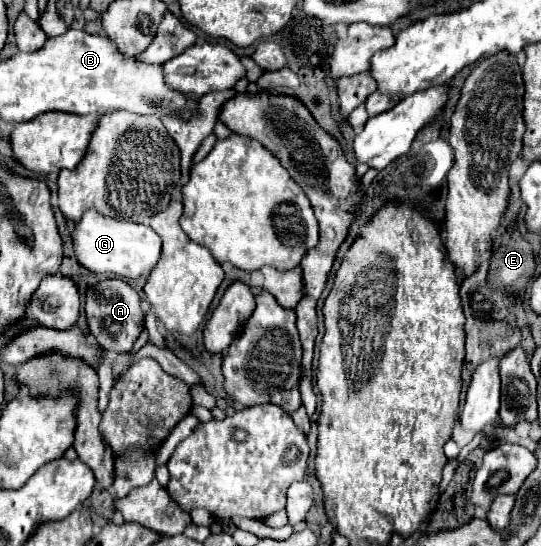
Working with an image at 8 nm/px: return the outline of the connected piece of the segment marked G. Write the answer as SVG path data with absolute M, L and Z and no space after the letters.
M85 211L71 229L77 261L95 275L113 275L121 279L147 277L161 257L161 237L147 225L133 221L117 221L97 211Z

